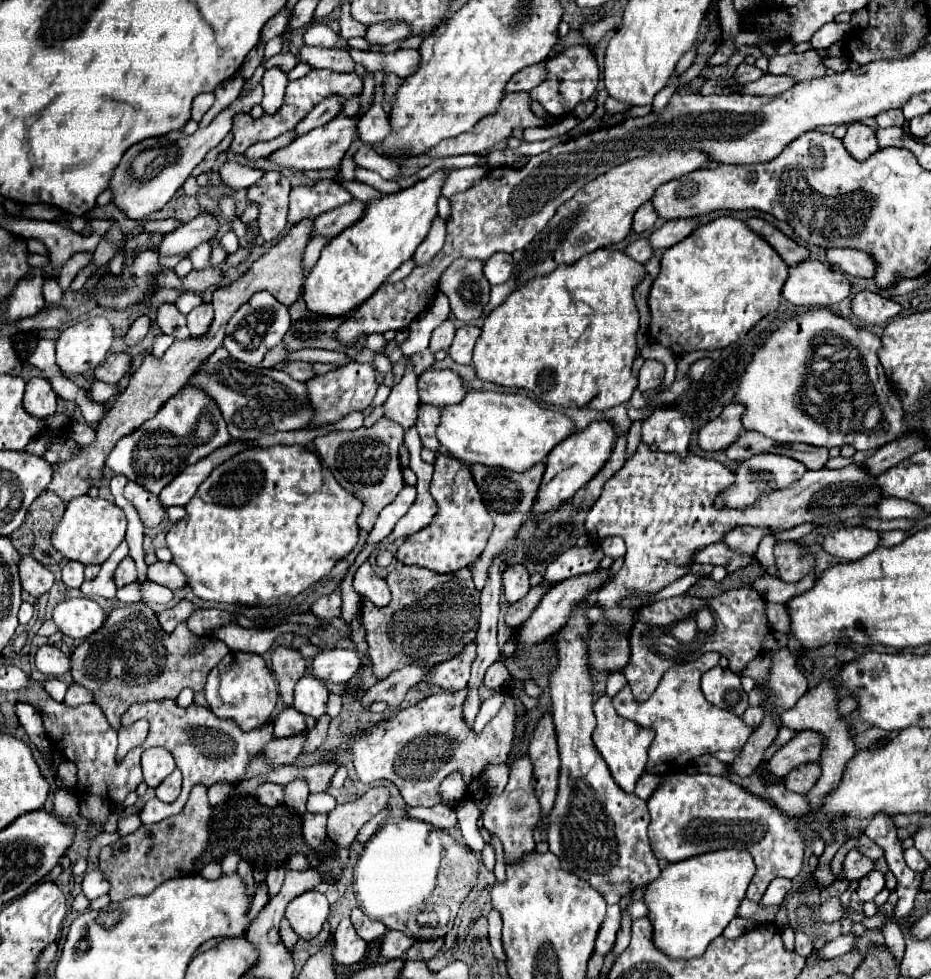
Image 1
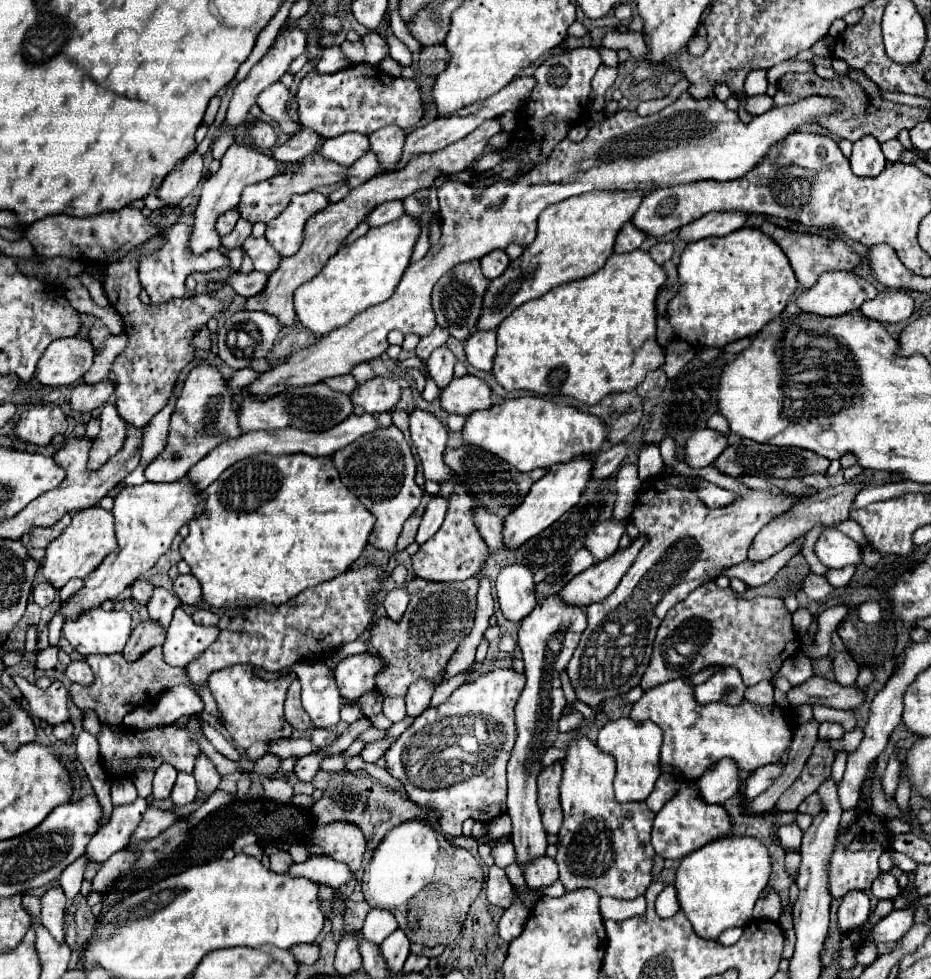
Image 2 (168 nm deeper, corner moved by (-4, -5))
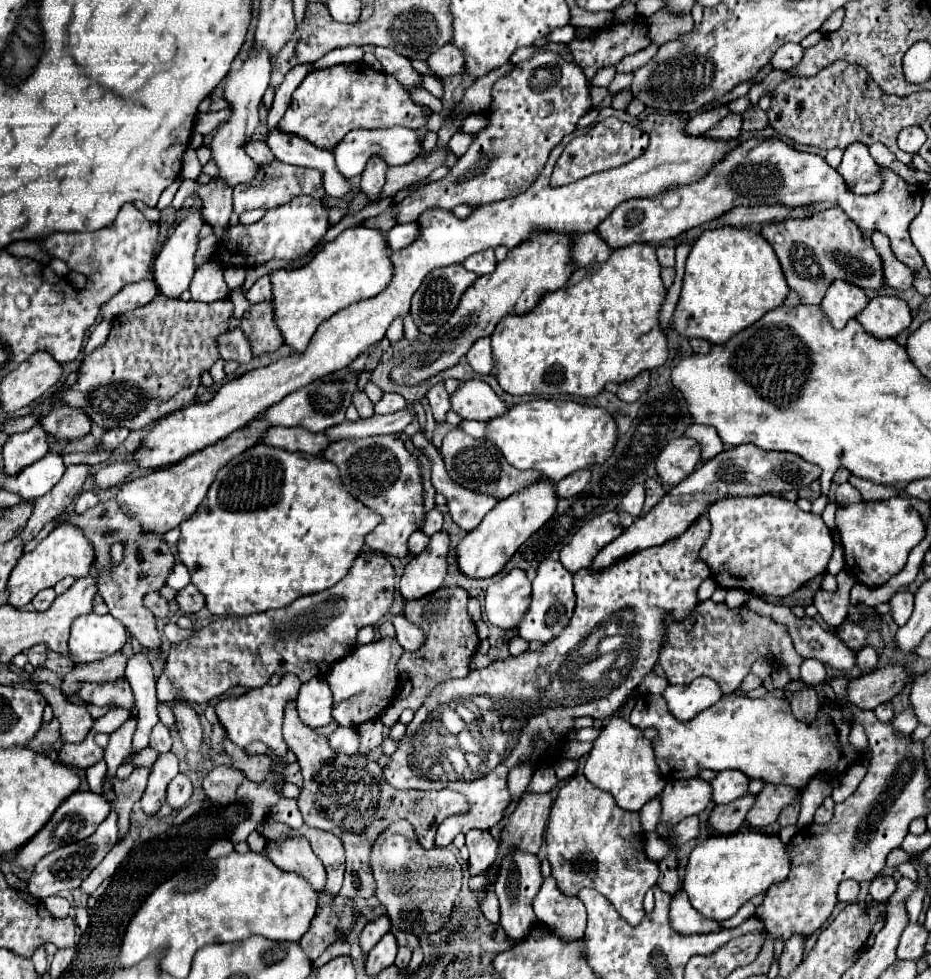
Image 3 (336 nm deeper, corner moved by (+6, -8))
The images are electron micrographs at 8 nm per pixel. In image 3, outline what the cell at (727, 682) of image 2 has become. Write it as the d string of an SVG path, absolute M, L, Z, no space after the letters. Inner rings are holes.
M698 677L688 685L668 685L662 695L668 703L670 713L676 719L688 721L696 713L712 707L722 697L722 691L714 679Z

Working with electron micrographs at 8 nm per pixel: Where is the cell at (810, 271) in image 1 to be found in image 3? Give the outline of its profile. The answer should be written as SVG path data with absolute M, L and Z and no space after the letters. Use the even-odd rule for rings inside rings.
M836 279L822 303L820 303L820 309L822 313L828 317L828 321L832 323L834 329L842 329L846 325L848 319L856 317L868 303L868 297L864 293L864 289L852 285L852 283L846 283L842 279Z

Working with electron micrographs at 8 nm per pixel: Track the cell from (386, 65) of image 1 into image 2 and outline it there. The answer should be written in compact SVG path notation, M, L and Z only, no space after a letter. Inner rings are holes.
M426 46L420 52L420 72L428 72L430 76L436 76L436 72L444 70L444 64L448 64L448 50L444 46Z

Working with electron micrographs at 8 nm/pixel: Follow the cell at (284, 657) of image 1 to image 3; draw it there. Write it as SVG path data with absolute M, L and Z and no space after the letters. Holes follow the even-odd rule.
M292 701L286 705L284 711L284 741L296 753L304 775L304 787L298 797L298 807L302 811L304 823L308 827L334 833L342 839L346 849L344 885L338 891L336 901L318 911L318 915L312 919L310 929L300 939L302 951L310 957L310 961L316 961L324 953L324 949L334 941L334 927L346 927L346 931L350 931L354 915L354 907L350 905L350 901L354 897L374 895L374 879L370 875L370 847L374 845L374 839L396 819L408 819L416 829L422 847L430 849L434 847L434 835L438 825L448 815L466 811L466 799L462 799L462 795L450 789L400 791L390 787L382 775L382 767L376 761L368 757L342 755L332 751L324 735L306 727L298 719Z

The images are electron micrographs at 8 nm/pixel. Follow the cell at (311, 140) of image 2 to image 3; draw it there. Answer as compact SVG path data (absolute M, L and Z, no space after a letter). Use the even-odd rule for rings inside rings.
M250 141L250 143L246 143L246 153L248 153L248 155L256 161L256 165L260 165L260 167L268 165L268 163L274 159L270 147L268 147L264 141Z

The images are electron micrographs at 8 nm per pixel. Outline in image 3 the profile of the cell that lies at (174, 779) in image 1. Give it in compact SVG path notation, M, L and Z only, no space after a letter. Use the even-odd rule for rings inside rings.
M178 773L178 775L168 783L168 797L166 797L168 805L170 805L172 809L182 809L182 807L188 805L190 795L192 795L192 783L190 783L190 779L188 779L186 775Z

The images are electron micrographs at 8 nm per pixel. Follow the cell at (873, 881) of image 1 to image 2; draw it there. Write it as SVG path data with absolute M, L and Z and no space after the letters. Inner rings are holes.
M888 872L880 874L880 876L874 880L874 884L872 884L872 894L874 894L878 900L894 900L900 892L902 892L902 890L898 888L898 880L896 880L892 874L888 874Z

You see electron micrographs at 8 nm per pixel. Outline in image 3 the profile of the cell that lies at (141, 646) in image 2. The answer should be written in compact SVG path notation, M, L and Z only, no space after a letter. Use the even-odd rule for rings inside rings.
M122 651L102 659L102 661L92 661L86 665L76 665L62 683L62 693L72 695L78 689L78 683L82 681L100 681L100 683L110 683L120 677L124 677L124 667L126 667L126 655Z

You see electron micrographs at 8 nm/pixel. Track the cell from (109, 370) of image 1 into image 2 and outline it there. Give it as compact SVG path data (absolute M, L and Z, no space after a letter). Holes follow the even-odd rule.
M102 380L98 384L78 384L70 398L70 408L78 414L92 412L96 408L102 408L114 394L114 386L108 380Z

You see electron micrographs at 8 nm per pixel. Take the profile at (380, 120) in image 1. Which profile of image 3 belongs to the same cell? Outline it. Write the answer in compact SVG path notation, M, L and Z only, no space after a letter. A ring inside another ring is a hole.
M372 157L368 159L366 163L366 169L362 173L362 191L370 197L370 199L376 199L382 185L384 185L384 177L386 177L386 171L388 171L388 165L386 161L382 161L380 157Z

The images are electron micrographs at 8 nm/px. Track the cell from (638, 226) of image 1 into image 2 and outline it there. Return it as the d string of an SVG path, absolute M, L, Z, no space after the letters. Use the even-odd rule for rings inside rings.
M624 224L624 228L618 232L616 236L616 244L614 244L614 252L624 254L624 252L634 252L642 246L642 242L646 240L646 234L640 232L638 228L634 228L634 224Z

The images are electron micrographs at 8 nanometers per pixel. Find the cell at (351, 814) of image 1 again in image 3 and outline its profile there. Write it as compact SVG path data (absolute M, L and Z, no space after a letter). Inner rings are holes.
M302 827L300 831L288 831L288 837L296 837L296 833L304 839L310 841L312 851L318 855L318 859L324 863L326 867L326 891L328 893L338 893L344 881L344 847L342 841L328 831L320 831L320 829L310 829L310 827Z

